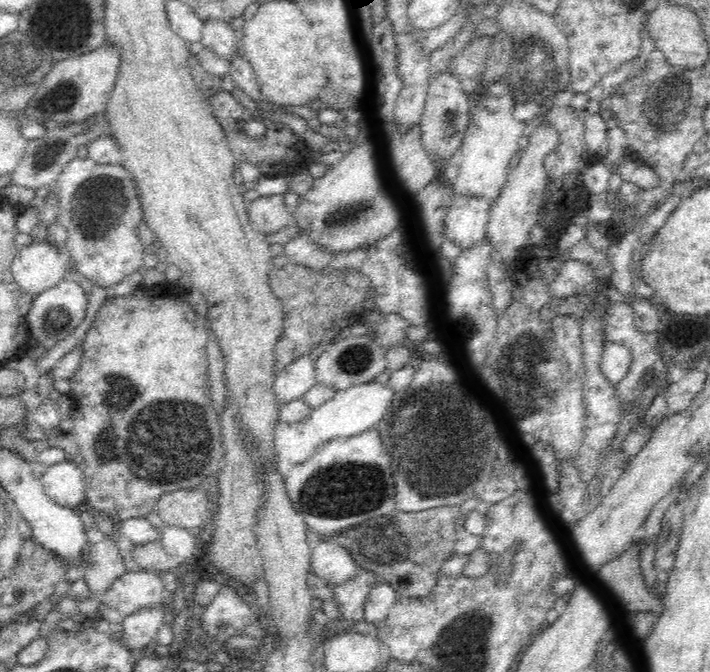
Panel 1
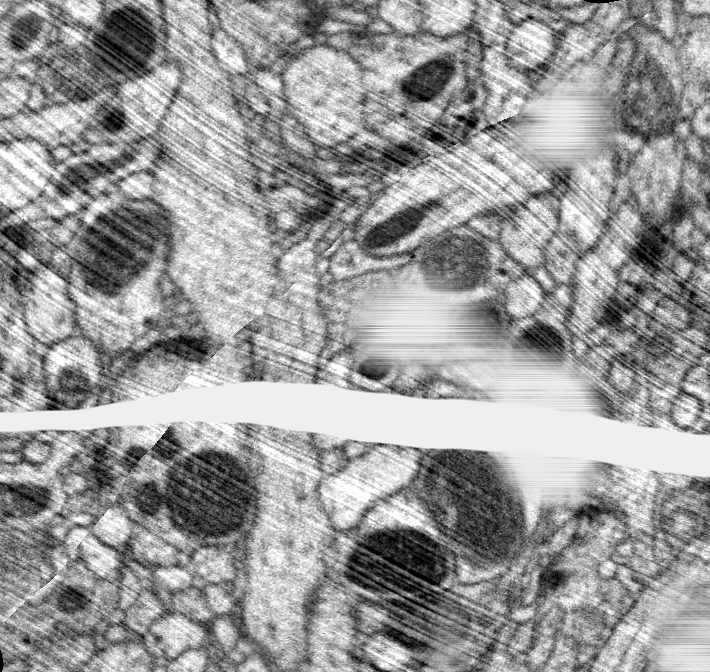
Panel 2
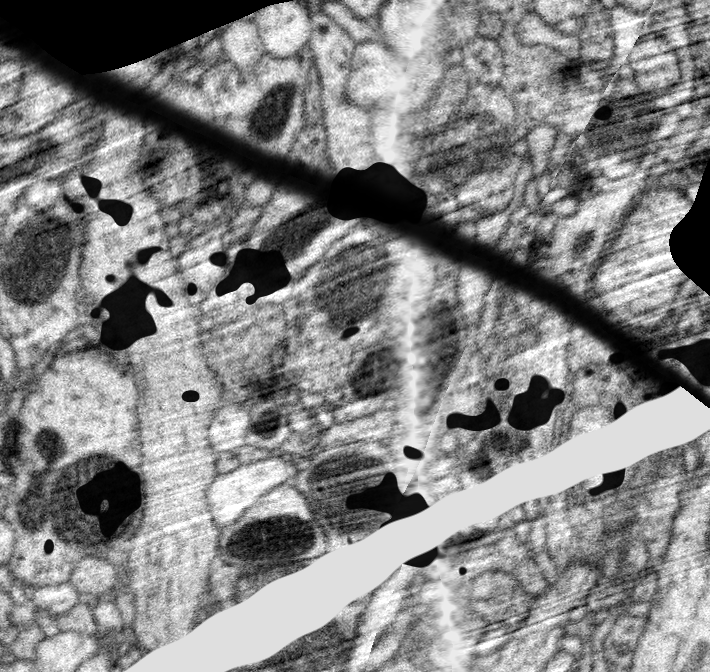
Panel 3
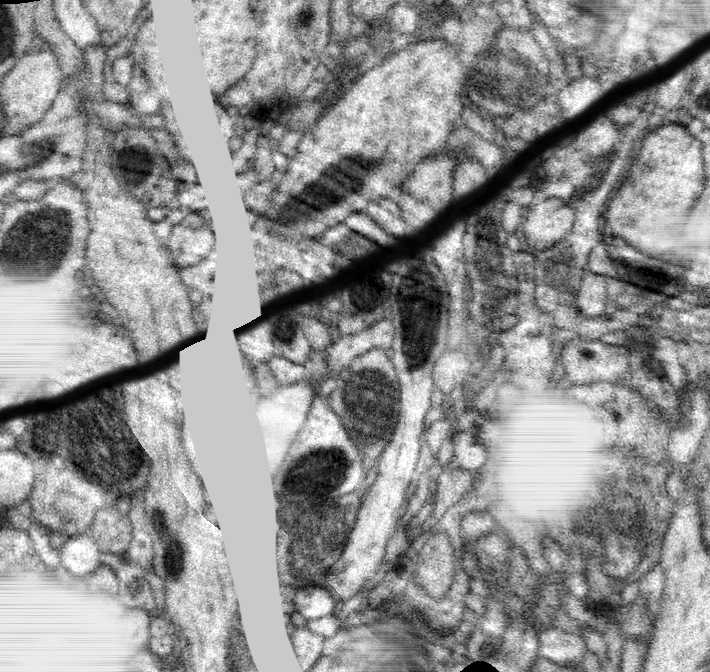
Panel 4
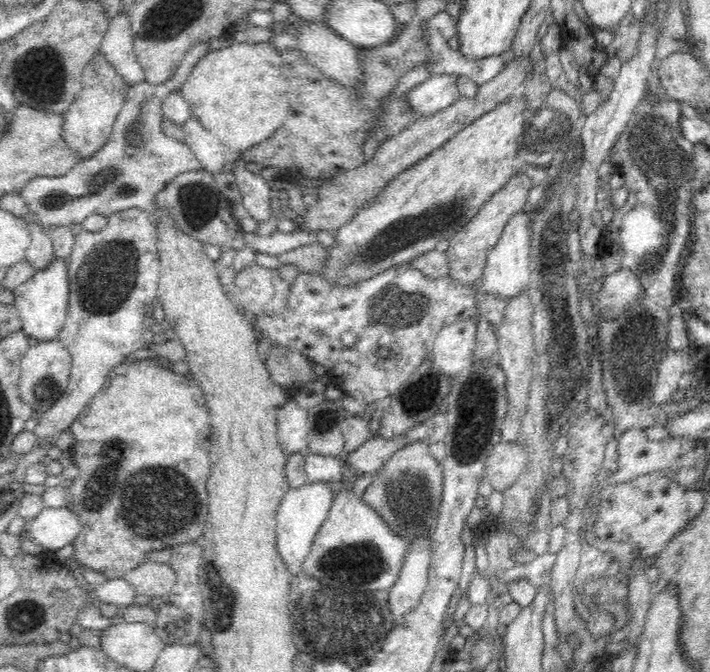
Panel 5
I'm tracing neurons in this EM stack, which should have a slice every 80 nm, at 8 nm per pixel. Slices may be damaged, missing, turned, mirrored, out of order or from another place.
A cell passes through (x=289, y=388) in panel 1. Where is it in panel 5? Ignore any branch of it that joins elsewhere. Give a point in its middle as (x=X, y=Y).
(x=293, y=424)

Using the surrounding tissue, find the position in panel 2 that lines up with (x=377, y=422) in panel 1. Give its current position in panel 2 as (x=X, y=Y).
(x=415, y=482)

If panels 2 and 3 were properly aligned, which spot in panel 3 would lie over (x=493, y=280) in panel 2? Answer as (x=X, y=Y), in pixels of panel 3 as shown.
(x=397, y=296)

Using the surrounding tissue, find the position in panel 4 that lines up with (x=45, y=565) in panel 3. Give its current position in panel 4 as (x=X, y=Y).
(x=70, y=510)

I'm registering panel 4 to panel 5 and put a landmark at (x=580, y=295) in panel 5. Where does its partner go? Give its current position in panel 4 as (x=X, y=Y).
(x=504, y=217)

